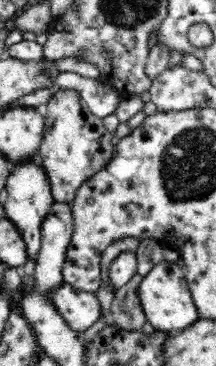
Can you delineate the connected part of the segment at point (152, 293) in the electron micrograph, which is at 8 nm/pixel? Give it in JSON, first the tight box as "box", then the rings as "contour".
{"box":[137,260,199,332],"contour":[[[164,260],[154,265],[151,271],[143,277],[137,295],[140,298],[146,321],[150,322],[156,332],[186,329],[199,320],[199,312],[196,311],[196,304],[186,282],[184,269],[174,262]]]}

